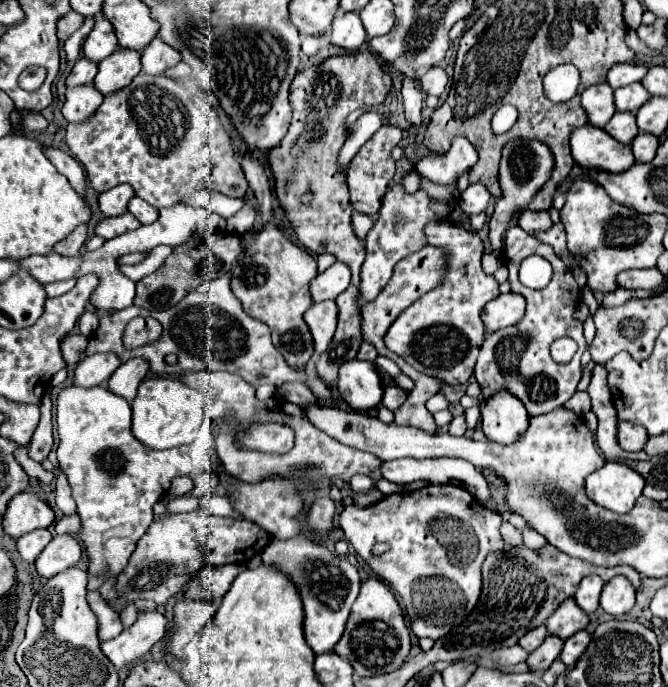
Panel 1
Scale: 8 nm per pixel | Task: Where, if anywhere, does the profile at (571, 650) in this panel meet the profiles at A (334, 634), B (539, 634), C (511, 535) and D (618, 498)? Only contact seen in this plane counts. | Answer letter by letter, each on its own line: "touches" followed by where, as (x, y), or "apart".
A: apart
B: apart
C: apart
D: apart

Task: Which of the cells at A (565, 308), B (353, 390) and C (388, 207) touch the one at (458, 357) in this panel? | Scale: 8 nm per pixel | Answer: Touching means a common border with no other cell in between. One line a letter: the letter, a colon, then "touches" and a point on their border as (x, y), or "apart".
A: touches (478, 352)
B: apart
C: touches (424, 231)

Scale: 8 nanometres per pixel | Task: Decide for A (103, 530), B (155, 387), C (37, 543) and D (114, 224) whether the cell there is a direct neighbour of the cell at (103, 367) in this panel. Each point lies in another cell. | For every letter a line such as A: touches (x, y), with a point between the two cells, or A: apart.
A: touches (88, 387)
B: apart
C: apart
D: apart

